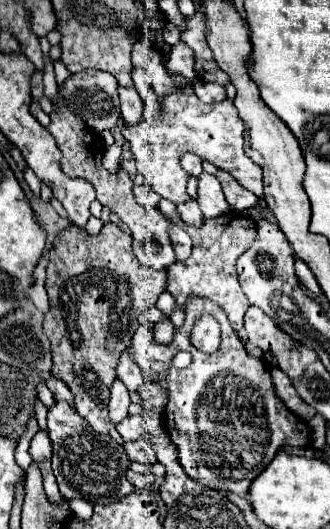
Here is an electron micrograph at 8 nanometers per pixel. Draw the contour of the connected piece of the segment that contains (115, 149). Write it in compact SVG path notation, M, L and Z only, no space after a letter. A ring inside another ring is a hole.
M116 143L106 149L106 153L104 153L104 167L106 167L108 171L112 171L112 169L118 167L118 157L120 157L120 153L122 153L122 145L116 145Z

